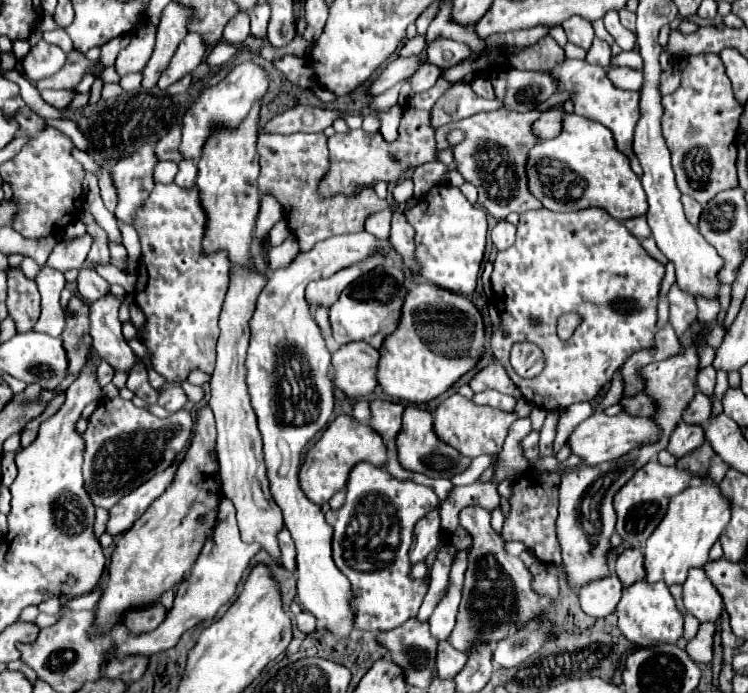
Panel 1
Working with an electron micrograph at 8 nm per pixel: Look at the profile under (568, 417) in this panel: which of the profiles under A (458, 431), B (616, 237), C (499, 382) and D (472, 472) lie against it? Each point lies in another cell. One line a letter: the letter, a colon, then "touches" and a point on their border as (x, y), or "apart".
A: apart
B: touches (575, 403)
C: apart
D: apart

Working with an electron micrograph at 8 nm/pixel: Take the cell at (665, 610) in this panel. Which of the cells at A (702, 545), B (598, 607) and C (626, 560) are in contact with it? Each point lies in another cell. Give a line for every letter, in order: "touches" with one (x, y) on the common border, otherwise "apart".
A: touches (658, 581)
B: touches (618, 599)
C: touches (633, 582)

